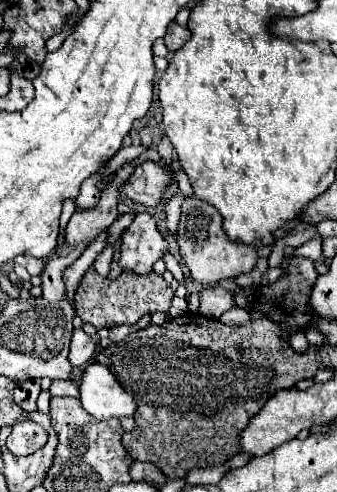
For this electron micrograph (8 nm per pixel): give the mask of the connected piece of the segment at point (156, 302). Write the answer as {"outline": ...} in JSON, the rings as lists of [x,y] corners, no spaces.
{"outline":[[[91,266],[85,276],[79,280],[77,290],[75,290],[75,312],[83,322],[93,324],[95,328],[107,326],[119,326],[119,324],[135,324],[143,314],[153,314],[153,312],[167,312],[171,306],[171,298],[175,292],[171,286],[163,280],[163,276],[149,272],[145,276],[133,274],[131,270],[123,270],[115,280],[103,278],[95,272]]]}

